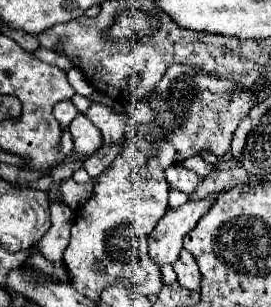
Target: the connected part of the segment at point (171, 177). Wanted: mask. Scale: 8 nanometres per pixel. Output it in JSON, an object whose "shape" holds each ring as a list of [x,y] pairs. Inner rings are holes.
{"shape":[[[172,165],[170,169],[166,169],[166,179],[172,187],[184,191],[184,193],[192,193],[196,189],[196,185],[202,181],[202,177],[182,165]]]}

